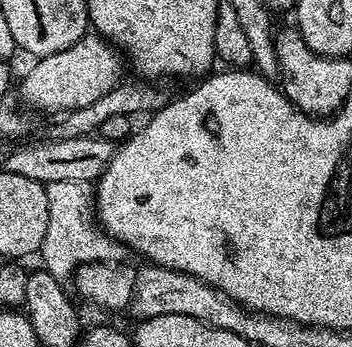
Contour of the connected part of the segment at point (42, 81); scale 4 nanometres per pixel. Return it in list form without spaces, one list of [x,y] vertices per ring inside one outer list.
[[[87,34],[75,42],[75,46],[67,46],[59,54],[42,56],[37,64],[21,80],[21,96],[33,108],[41,112],[60,114],[79,110],[83,106],[91,106],[103,98],[117,84],[122,83],[121,64],[123,56],[118,49],[103,36]]]

